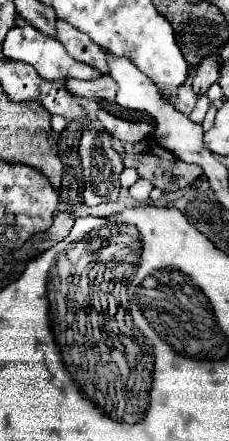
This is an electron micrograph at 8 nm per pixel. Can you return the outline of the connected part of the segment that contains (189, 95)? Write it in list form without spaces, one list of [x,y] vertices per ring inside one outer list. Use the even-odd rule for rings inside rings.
[[[189,68],[191,76],[187,78],[187,84],[183,88],[177,88],[177,102],[176,107],[182,113],[189,115],[195,107],[197,98],[193,94],[193,88],[191,88],[191,80],[195,77],[195,68]]]

